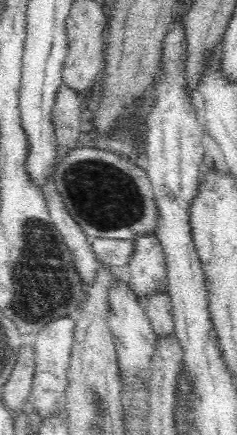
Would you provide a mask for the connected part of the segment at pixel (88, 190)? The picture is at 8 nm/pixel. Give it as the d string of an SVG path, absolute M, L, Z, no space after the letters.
M85 145L66 153L52 174L70 217L86 236L96 236L92 248L100 266L126 266L133 254L133 238L156 230L158 210L151 182L140 164L115 152Z

